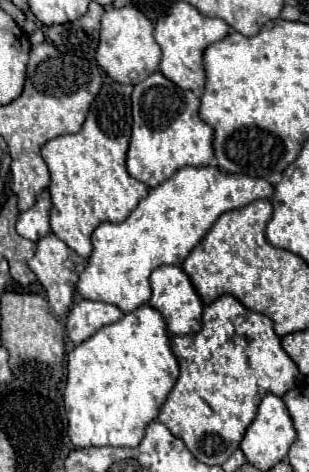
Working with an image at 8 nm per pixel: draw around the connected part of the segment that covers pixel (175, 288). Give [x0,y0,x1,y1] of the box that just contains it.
[149,265,203,337]

